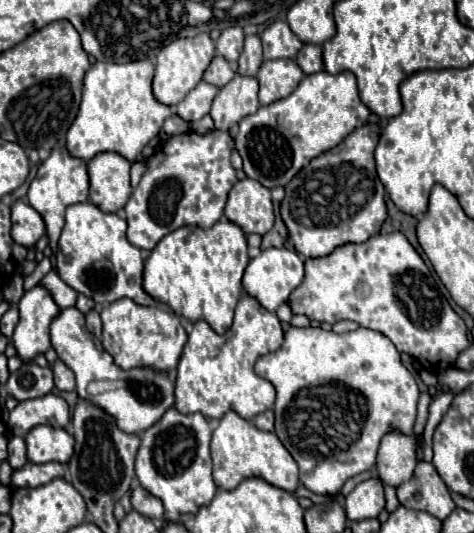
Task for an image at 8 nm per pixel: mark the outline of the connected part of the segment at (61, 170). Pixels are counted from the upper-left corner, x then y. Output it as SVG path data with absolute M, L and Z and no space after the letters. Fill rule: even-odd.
M66 148L52 150L48 160L44 160L36 172L36 178L30 182L28 188L28 202L30 206L44 218L46 222L46 232L50 236L50 246L56 252L56 242L60 238L62 226L64 226L64 210L70 204L86 202L88 200L88 170L86 162L80 158L74 158L68 154Z

